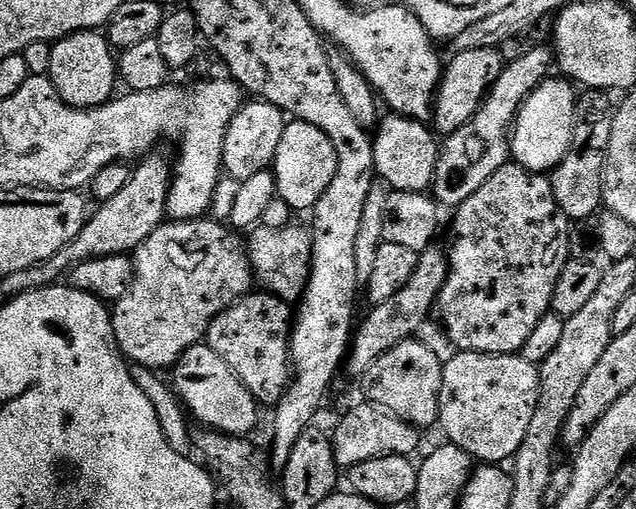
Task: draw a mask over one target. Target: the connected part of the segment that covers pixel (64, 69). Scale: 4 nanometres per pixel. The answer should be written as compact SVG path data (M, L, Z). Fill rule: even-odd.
M83 31L61 37L52 45L52 67L49 79L60 99L74 109L95 109L115 96L114 84L119 84L116 53L101 32Z

